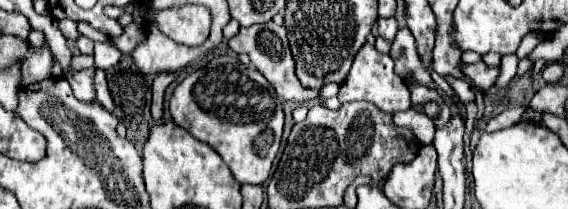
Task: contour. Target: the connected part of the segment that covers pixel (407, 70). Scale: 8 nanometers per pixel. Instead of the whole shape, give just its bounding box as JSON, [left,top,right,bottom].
[389,29,435,89]

